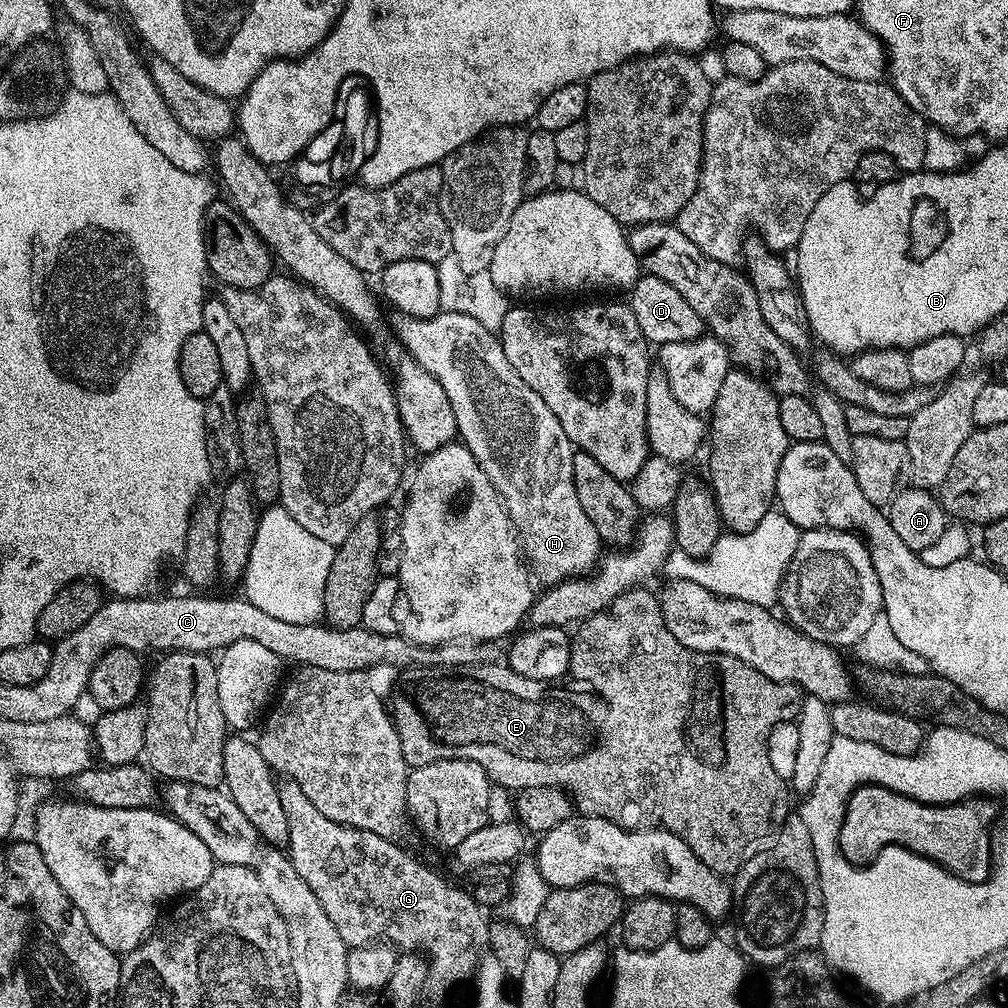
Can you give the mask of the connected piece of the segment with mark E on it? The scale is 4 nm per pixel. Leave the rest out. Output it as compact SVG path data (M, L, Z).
M644 586L631 588L614 598L610 606L606 606L601 612L595 612L577 627L580 629L572 636L570 666L563 682L522 678L522 674L518 674L504 662L464 664L460 668L409 667L397 679L396 687L390 695L392 724L398 730L398 738L402 742L404 761L412 768L439 760L469 760L482 766L482 770L496 786L505 784L512 790L542 786L563 789L571 797L579 815L597 816L625 830L661 827L665 832L672 832L684 839L694 850L694 854L698 854L698 858L706 862L706 866L710 866L710 870L728 878L741 871L746 861L756 855L761 845L775 837L785 818L790 815L789 781L781 778L775 773L774 766L770 766L770 730L774 730L774 726L778 726L778 722L783 720L795 721L800 715L800 704L806 693L796 684L774 682L774 678L766 678L766 674L760 674L758 670L754 670L754 666L730 654L695 652L682 646L682 642L678 642L678 638L674 638L674 634L670 634L670 630L664 625L664 615L660 613L657 593L647 590Z

